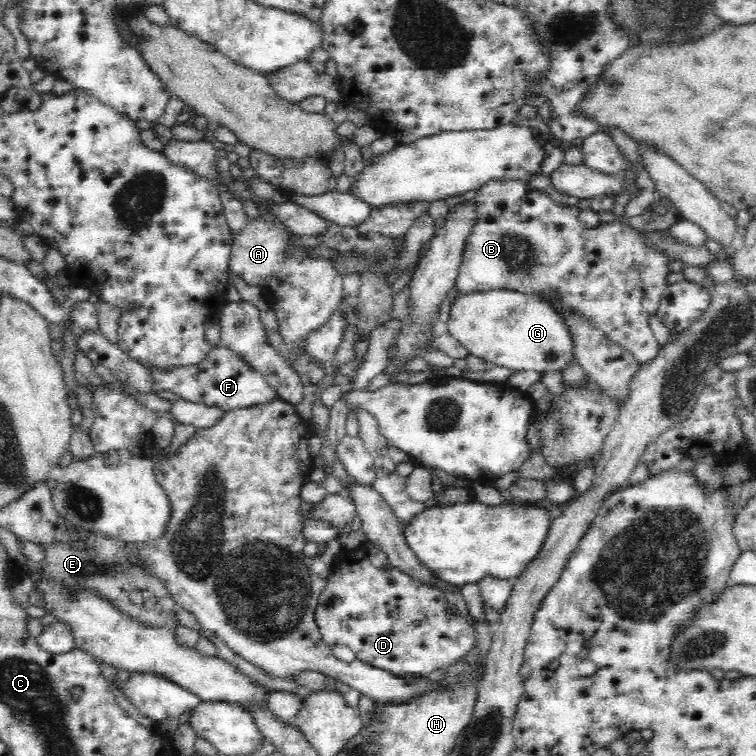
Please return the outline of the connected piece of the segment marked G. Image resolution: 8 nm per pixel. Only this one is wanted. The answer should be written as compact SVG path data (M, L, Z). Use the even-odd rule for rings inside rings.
M498 289L485 290L466 296L457 296L451 305L447 320L449 333L468 349L469 354L486 361L490 366L504 366L514 372L534 370L540 376L544 373L560 372L574 362L573 335L568 323L556 312L554 306L540 299L538 295Z

